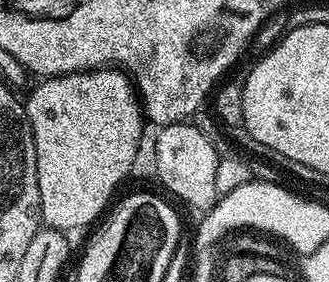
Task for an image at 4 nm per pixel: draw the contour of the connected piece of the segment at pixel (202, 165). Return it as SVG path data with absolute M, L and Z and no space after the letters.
M193 122L166 124L158 127L156 132L157 141L153 144L153 156L157 159L157 176L166 188L164 191L170 197L178 196L183 203L190 204L193 208L212 208L218 200L215 190L215 166L219 151L217 152L216 146L193 125Z

